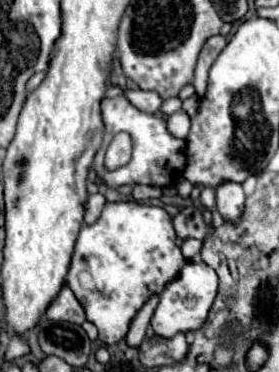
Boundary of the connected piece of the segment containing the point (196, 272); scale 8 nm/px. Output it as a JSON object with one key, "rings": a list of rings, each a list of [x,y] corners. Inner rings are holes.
{"rings":[[[188,261],[180,269],[178,277],[172,279],[164,291],[160,293],[160,303],[152,315],[152,329],[160,337],[174,337],[176,333],[186,333],[200,329],[200,325],[206,321],[208,311],[214,303],[218,291],[218,275],[214,269],[204,265],[204,261]]]}

